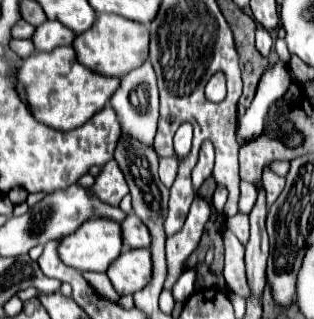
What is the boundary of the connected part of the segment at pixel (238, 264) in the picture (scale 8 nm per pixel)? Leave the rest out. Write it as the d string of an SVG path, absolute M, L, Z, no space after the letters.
M225 232L223 234L225 240L225 282L227 288L231 292L235 292L241 298L251 298L249 292L249 282L247 282L247 274L245 274L245 246L241 246L241 242L237 242L237 236L233 232Z

